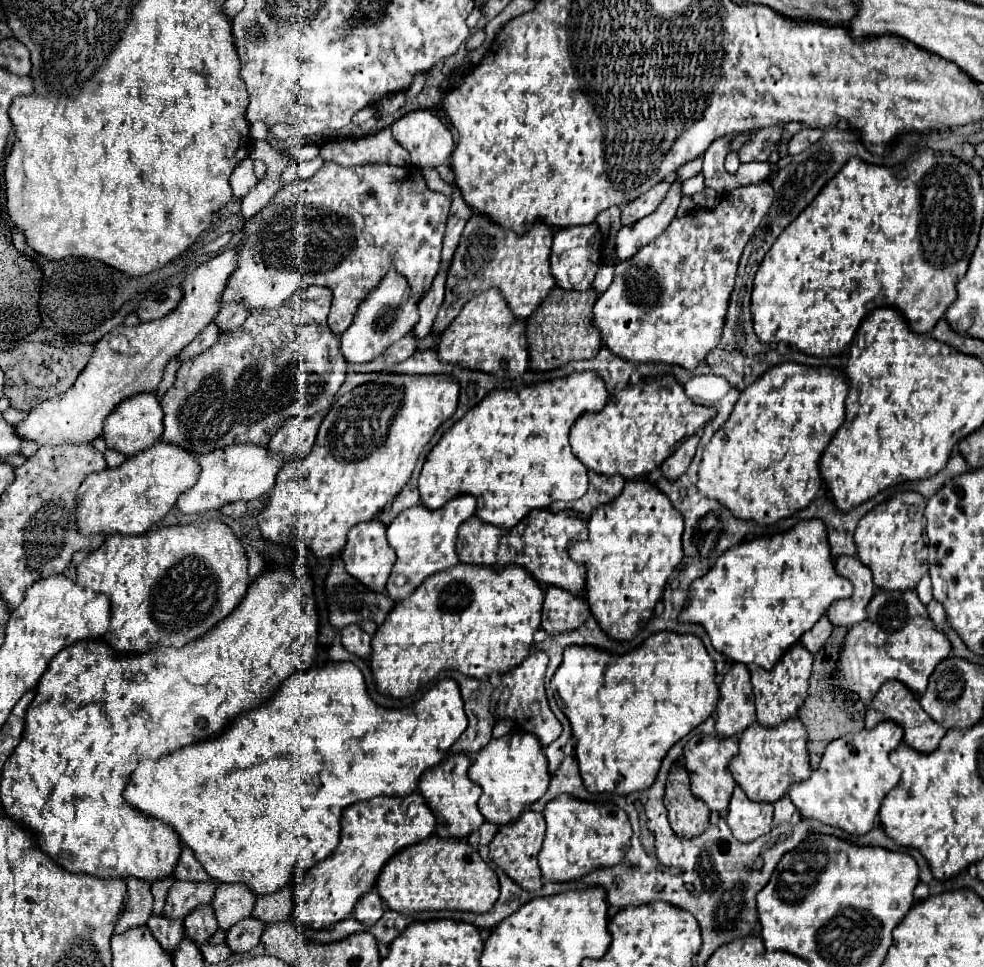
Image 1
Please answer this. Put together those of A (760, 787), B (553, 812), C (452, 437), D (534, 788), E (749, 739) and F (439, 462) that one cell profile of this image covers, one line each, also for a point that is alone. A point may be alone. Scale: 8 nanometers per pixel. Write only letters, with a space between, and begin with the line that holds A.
A E
B
C F
D

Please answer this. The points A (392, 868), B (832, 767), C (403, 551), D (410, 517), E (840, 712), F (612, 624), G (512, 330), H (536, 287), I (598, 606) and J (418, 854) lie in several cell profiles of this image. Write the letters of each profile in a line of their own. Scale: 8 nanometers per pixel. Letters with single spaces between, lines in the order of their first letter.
A J
B
C D
E
F I
G
H

